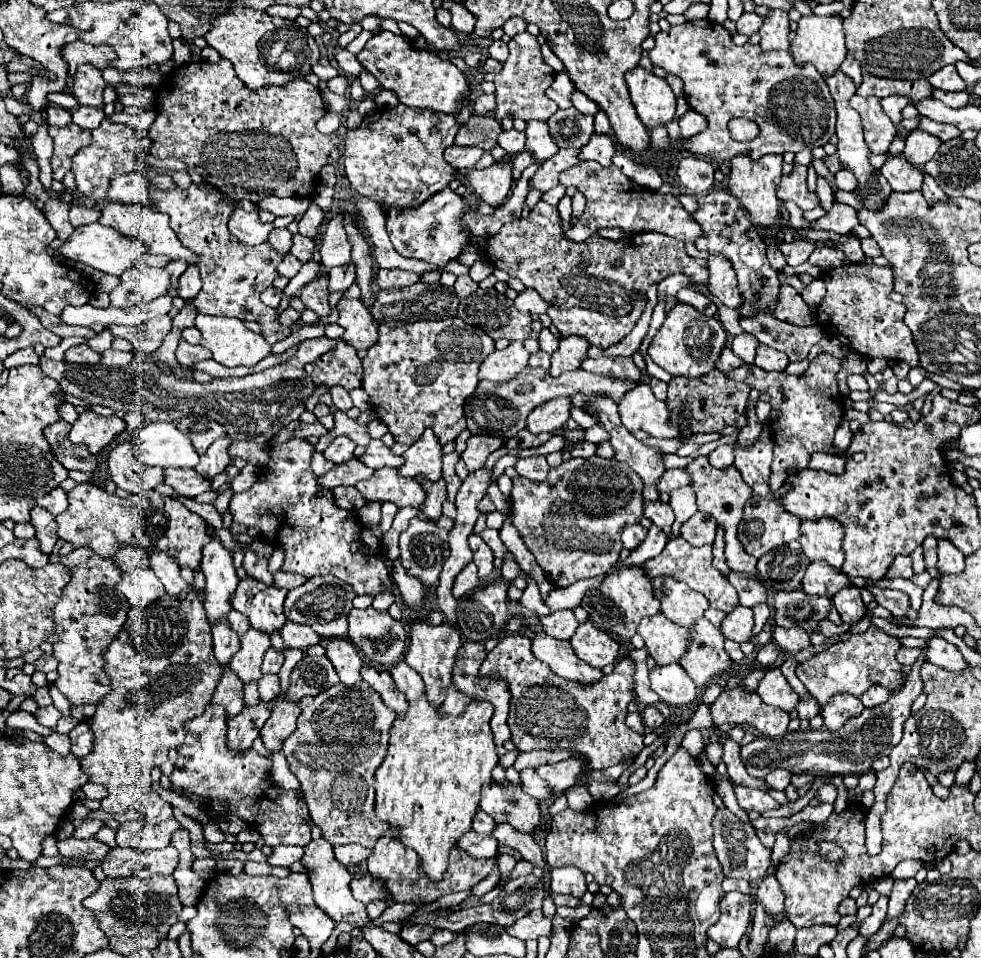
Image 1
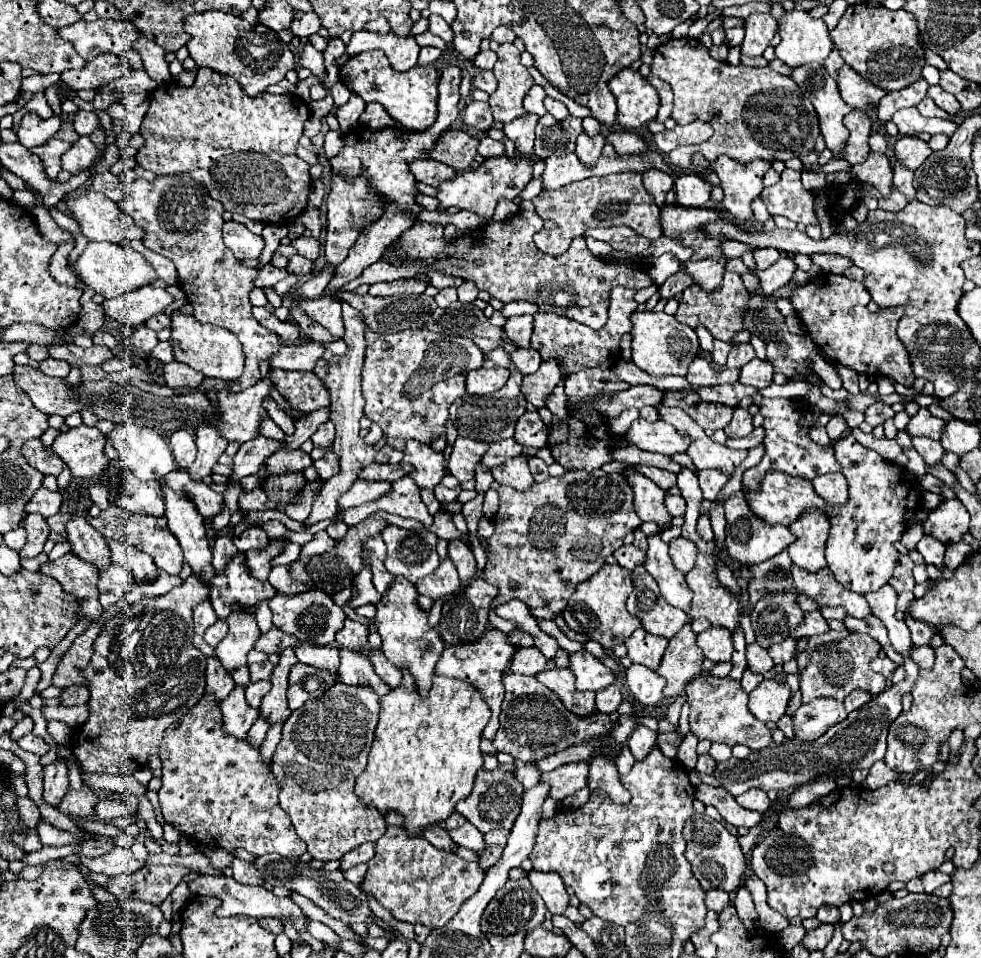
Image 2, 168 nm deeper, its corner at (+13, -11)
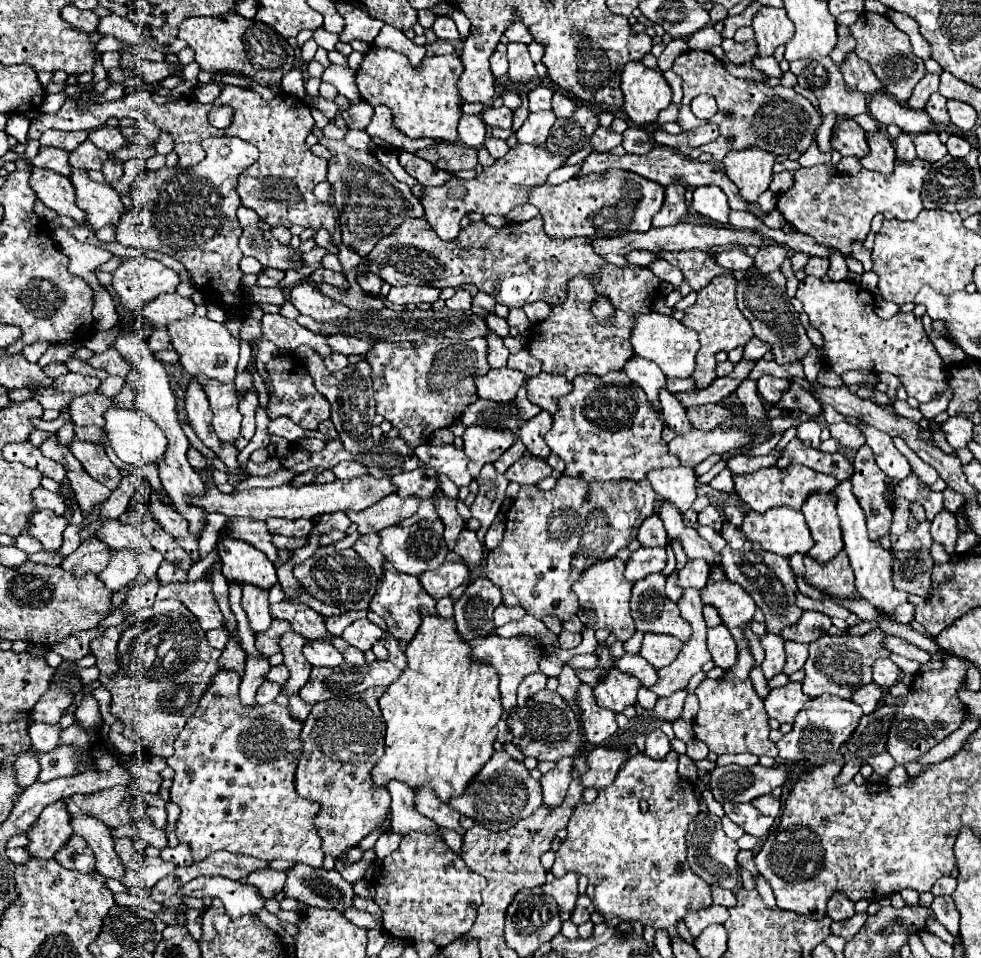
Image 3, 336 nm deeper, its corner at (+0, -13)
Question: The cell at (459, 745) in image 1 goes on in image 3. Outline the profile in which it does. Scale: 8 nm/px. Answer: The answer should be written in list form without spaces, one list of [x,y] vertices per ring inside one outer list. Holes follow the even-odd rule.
[[[425,610],[421,614],[421,626],[405,648],[405,670],[379,696],[387,724],[385,754],[371,776],[375,784],[399,780],[411,788],[431,786],[447,802],[463,794],[471,776],[493,754],[497,722],[503,716],[499,676],[489,664],[471,658],[471,646],[459,636],[455,620]]]

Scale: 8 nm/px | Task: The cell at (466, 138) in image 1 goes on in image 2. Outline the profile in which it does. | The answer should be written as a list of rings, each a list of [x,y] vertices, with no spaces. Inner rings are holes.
[[[448,130],[446,134],[442,134],[436,148],[430,152],[430,158],[448,166],[456,166],[458,170],[466,170],[476,158],[478,142],[478,138],[470,136],[464,130]]]

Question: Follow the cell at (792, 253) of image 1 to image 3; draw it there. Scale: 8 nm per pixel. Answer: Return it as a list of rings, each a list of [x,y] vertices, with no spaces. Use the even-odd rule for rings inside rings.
[[[767,244],[767,246],[759,248],[759,252],[755,256],[755,266],[763,272],[773,272],[773,270],[779,270],[779,266],[785,258],[787,258],[787,248],[779,246],[779,244]]]

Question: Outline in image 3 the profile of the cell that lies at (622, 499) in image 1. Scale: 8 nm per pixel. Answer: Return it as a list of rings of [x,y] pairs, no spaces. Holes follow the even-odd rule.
[[[561,476],[551,492],[521,486],[505,522],[503,542],[485,558],[487,578],[503,592],[505,606],[521,606],[535,618],[557,616],[563,622],[577,614],[571,584],[583,568],[599,562],[599,554],[615,554],[635,540],[639,524],[655,512],[657,494],[647,480],[587,482]]]

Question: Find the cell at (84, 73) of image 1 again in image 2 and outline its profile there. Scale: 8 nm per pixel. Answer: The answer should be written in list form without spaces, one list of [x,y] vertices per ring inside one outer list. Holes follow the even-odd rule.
[[[78,110],[76,116],[74,116],[74,130],[84,136],[84,134],[92,134],[94,128],[98,128],[100,122],[98,122],[98,116],[96,112],[92,110]]]

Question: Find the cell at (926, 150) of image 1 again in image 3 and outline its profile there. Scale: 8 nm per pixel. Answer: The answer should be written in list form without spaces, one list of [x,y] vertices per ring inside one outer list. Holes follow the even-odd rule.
[[[923,132],[915,136],[915,148],[917,156],[927,162],[937,162],[947,154],[945,144],[941,144],[937,132]]]

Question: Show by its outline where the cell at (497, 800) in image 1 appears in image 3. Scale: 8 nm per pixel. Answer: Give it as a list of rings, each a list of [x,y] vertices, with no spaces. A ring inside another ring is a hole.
[[[505,750],[495,752],[489,762],[475,774],[475,778],[467,784],[465,792],[459,798],[451,798],[447,802],[453,810],[459,814],[469,816],[475,824],[497,830],[507,830],[517,820],[523,820],[535,812],[543,804],[541,800],[541,784],[539,780],[531,778],[529,770],[523,766],[523,762],[511,758]]]

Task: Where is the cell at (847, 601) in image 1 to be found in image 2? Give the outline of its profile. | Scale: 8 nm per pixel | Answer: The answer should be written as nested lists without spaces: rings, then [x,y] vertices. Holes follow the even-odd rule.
[[[816,608],[814,612],[808,612],[806,614],[806,622],[802,622],[802,626],[798,626],[798,630],[794,634],[790,634],[790,636],[798,640],[798,638],[804,638],[804,636],[818,636],[818,634],[824,634],[828,630],[830,630],[828,620]]]

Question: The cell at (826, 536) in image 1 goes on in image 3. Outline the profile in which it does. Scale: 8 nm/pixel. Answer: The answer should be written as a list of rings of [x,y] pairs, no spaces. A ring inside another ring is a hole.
[[[811,492],[801,512],[805,514],[807,526],[815,540],[815,546],[807,554],[819,560],[821,564],[825,564],[827,560],[831,560],[831,556],[843,550],[843,538],[841,538],[839,516],[835,510],[835,498],[819,494],[819,492]]]

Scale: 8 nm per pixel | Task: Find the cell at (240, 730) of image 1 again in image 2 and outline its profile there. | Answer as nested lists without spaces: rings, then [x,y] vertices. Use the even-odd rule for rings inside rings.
[[[236,686],[226,700],[220,702],[220,710],[224,716],[222,730],[234,738],[248,738],[248,730],[258,720],[258,710],[248,706],[244,698],[244,688]]]

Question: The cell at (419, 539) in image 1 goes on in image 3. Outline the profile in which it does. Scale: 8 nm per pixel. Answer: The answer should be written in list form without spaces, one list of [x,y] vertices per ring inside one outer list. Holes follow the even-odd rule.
[[[419,520],[407,528],[403,526],[389,526],[383,528],[379,532],[379,550],[383,552],[383,556],[395,566],[395,570],[399,572],[407,572],[407,574],[415,574],[419,576],[419,572],[425,570],[435,570],[443,564],[447,550],[445,538],[443,538],[443,522],[441,520]]]

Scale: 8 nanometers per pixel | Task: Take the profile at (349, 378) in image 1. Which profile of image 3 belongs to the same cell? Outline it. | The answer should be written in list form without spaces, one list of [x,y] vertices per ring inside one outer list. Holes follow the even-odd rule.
[[[287,352],[277,354],[273,360],[267,362],[265,370],[269,372],[269,380],[271,380],[269,382],[269,404],[267,404],[267,414],[271,420],[275,420],[279,416],[287,416],[289,420],[293,420],[295,424],[299,424],[305,430],[317,430],[319,422],[329,418],[331,406],[313,386],[313,380],[311,380],[307,368],[303,364],[299,364],[297,360],[291,360],[291,354],[287,354]]]

